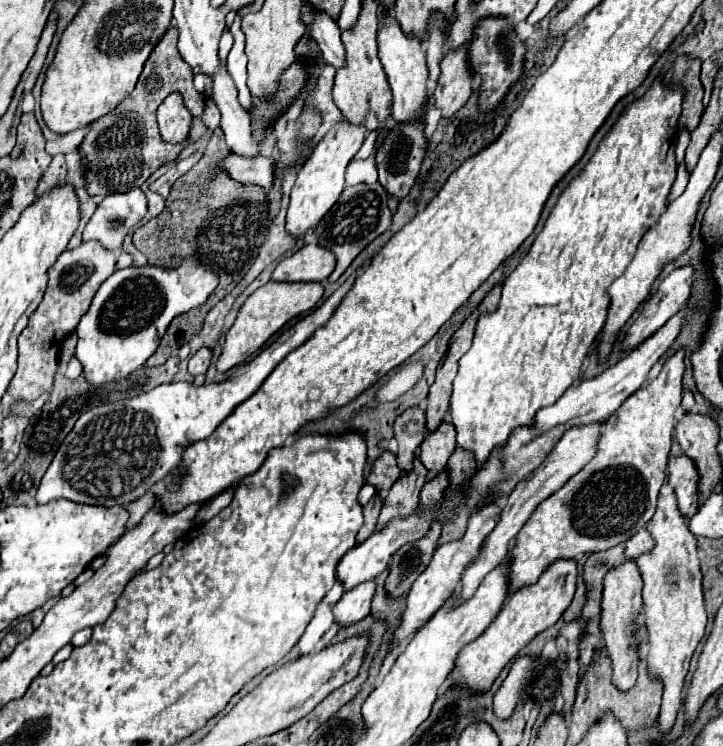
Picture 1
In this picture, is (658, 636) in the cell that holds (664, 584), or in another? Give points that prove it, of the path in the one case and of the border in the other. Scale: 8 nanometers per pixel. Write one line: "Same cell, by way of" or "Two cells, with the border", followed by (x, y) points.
Same cell, by way of (667, 621)

